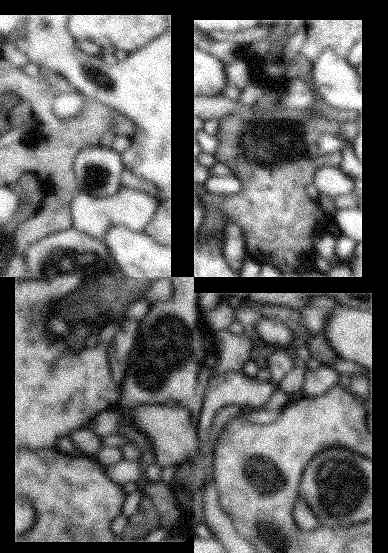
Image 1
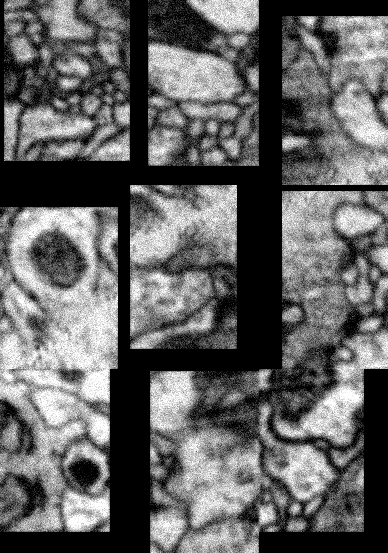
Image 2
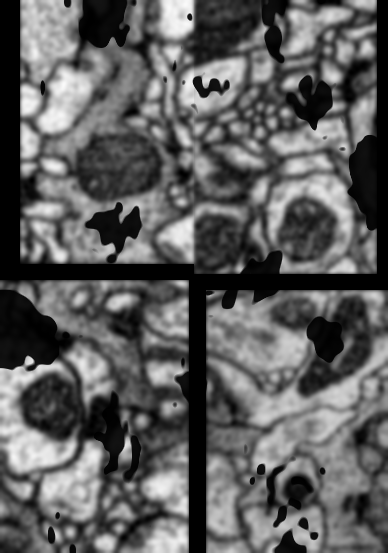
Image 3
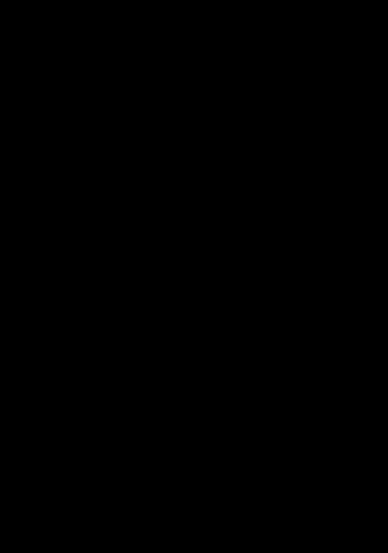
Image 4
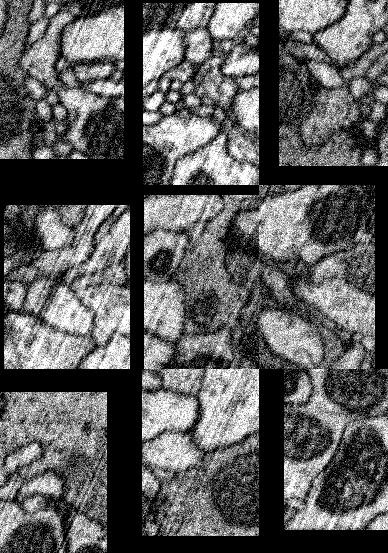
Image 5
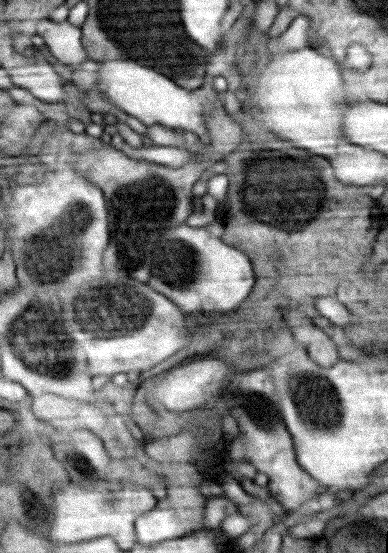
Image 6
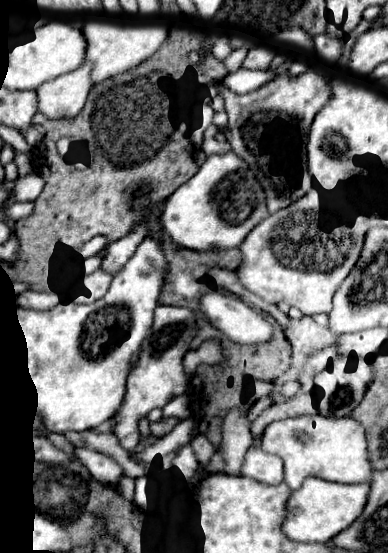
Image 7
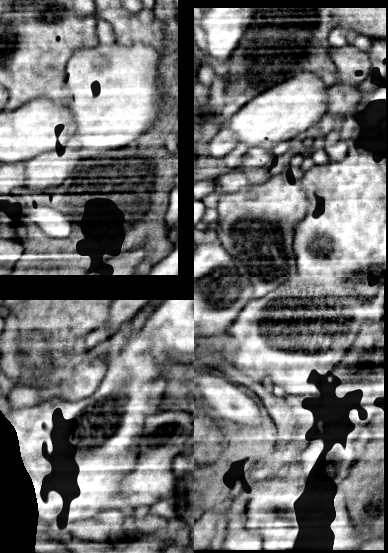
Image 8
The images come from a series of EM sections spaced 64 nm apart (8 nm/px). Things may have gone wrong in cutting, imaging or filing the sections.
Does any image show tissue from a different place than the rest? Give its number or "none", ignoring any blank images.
none

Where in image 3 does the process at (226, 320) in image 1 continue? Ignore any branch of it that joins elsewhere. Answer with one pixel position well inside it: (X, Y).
(346, 51)

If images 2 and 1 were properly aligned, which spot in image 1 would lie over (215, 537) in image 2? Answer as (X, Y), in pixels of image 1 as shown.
(25, 467)

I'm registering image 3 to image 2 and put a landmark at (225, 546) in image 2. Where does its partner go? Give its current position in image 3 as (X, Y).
(182, 543)

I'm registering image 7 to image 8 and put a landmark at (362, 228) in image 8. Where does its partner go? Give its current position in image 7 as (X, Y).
(372, 123)

